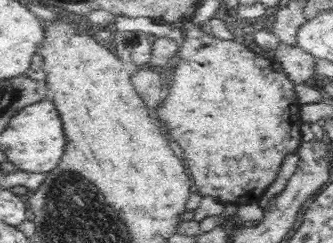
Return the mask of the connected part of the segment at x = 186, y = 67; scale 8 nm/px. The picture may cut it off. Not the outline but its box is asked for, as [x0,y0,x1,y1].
[153,21,302,205]

